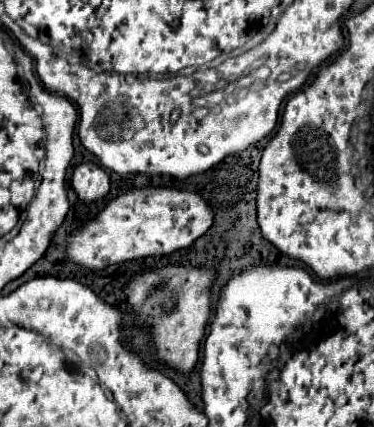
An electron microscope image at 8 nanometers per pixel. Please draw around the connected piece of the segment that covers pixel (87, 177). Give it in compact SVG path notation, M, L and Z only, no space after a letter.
M81 163L73 171L73 181L71 183L73 183L73 189L75 189L79 201L85 203L85 205L97 203L111 189L109 175L95 163Z

